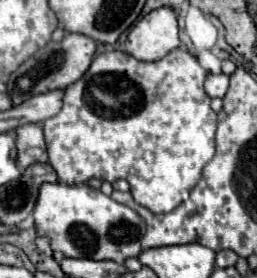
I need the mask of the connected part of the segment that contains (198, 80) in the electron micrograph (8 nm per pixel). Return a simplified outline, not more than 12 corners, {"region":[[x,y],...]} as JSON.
{"region":[[94,57],[44,121],[68,185],[168,213],[214,157],[196,57]]}

